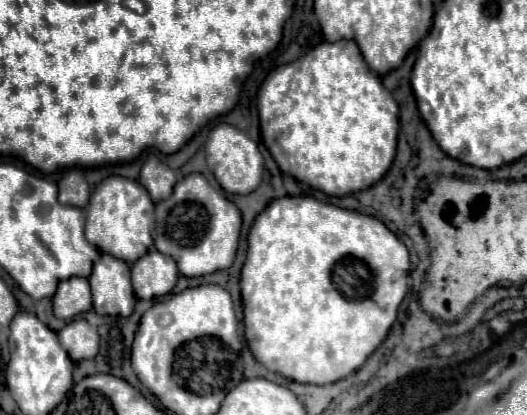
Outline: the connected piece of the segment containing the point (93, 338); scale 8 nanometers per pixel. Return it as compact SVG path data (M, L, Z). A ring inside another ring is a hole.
M85 318L71 320L63 330L57 332L61 346L67 350L71 360L79 362L85 358L95 358L99 352L97 328L89 326Z

